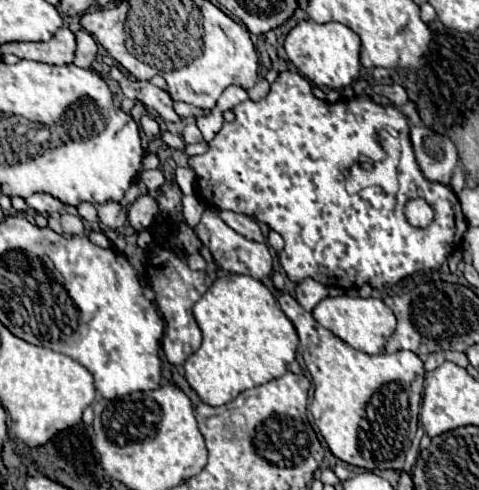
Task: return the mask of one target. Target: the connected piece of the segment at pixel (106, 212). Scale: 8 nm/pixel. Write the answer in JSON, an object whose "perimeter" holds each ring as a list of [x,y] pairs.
{"perimeter":[[[104,203],[98,207],[98,219],[108,229],[120,231],[126,223],[126,209],[120,203]]]}

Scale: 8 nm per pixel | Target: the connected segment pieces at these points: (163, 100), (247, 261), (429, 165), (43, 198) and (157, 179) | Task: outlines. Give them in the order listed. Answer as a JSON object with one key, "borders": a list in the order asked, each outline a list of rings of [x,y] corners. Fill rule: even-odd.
{"borders":[[[[112,66],[108,73],[110,79],[116,80],[122,87],[122,93],[128,97],[128,99],[138,99],[142,101],[146,107],[152,107],[158,111],[158,115],[164,119],[164,121],[172,121],[172,123],[180,123],[180,115],[174,111],[174,105],[172,105],[172,99],[170,95],[156,87],[154,83],[150,81],[130,81],[128,77],[124,77],[124,73],[116,66]]],[[[210,209],[204,211],[202,215],[202,221],[200,225],[194,229],[196,235],[200,237],[200,241],[212,251],[214,255],[214,261],[218,267],[222,267],[224,271],[230,271],[230,273],[240,273],[240,275],[250,275],[254,279],[268,279],[270,273],[272,273],[272,255],[268,251],[266,245],[262,243],[256,243],[252,239],[246,239],[242,237],[240,233],[236,233],[234,229],[230,229],[216,213],[212,213]]],[[[412,127],[410,141],[424,177],[428,181],[450,185],[452,173],[458,165],[454,143],[446,135],[440,135],[428,127]]],[[[36,193],[36,195],[30,195],[28,199],[24,199],[26,201],[26,205],[28,205],[28,209],[30,211],[36,211],[36,213],[40,213],[40,215],[52,215],[52,213],[58,213],[58,211],[62,211],[62,203],[58,201],[58,199],[54,199],[52,195],[44,195],[44,193]]],[[[161,169],[143,171],[140,175],[140,179],[146,185],[149,192],[157,190],[165,182],[164,173]]]]}

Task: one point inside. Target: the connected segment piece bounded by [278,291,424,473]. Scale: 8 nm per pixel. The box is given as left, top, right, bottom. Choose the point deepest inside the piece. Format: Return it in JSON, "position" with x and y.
{"position":[366,406]}

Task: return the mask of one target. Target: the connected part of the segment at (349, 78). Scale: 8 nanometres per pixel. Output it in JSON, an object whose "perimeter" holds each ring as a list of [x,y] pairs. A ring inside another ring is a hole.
{"perimeter":[[[312,19],[298,23],[288,35],[284,49],[288,59],[298,67],[298,71],[314,85],[324,85],[328,89],[344,89],[352,85],[360,75],[360,37],[344,27],[342,23],[318,25]]]}

